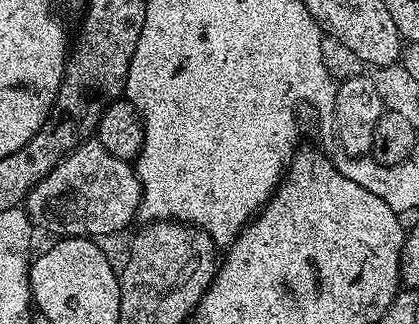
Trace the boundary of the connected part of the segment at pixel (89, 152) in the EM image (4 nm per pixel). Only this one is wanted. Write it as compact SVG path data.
M96 140L76 146L48 176L27 195L23 209L34 227L45 221L69 236L100 239L100 234L117 234L138 217L141 182L130 163L111 156Z

